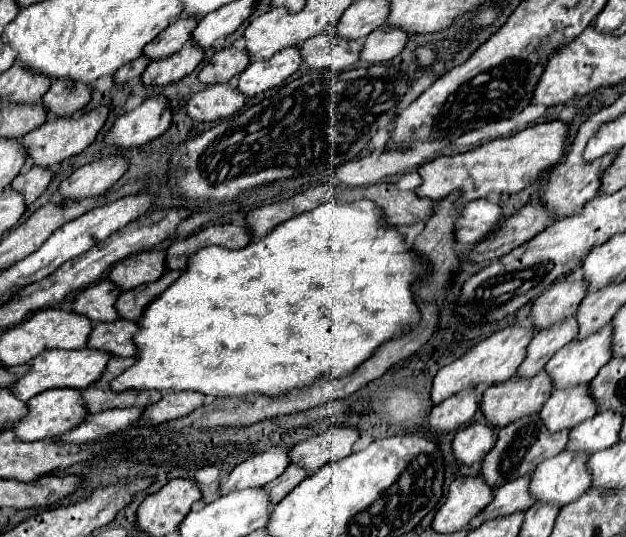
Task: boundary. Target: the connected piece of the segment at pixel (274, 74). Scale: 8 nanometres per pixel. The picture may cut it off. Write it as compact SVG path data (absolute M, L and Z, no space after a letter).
M298 47L294 49L282 49L282 53L276 53L270 59L252 61L240 75L236 89L246 97L256 97L272 87L278 87L284 83L298 67L302 59L298 53Z

